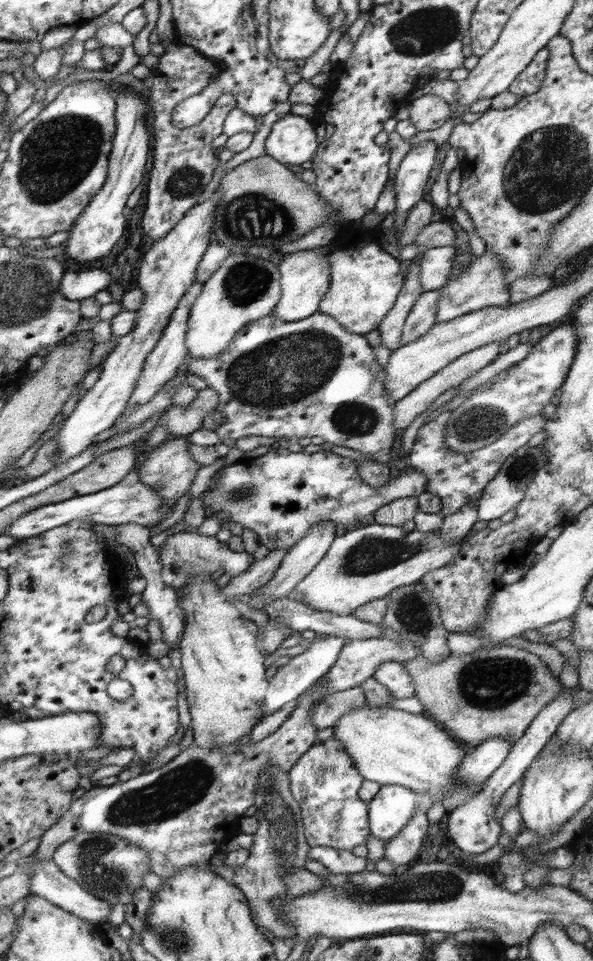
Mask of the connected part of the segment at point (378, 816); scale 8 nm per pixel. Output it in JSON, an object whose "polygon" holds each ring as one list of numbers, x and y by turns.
{"polygon":[[381,785,368,804,371,835,387,842,394,838,414,818,417,797,405,786]]}

